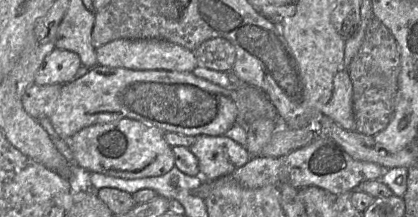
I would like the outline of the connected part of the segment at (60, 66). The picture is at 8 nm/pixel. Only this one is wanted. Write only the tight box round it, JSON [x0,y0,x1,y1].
[36,48,82,85]

